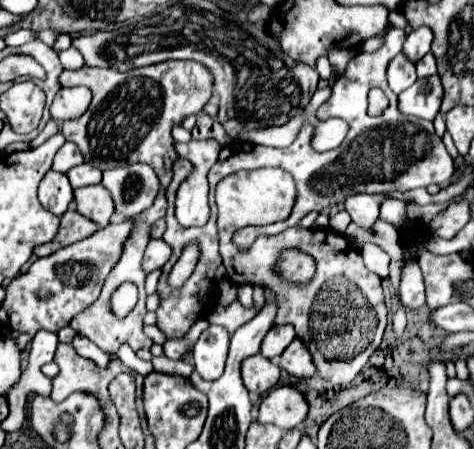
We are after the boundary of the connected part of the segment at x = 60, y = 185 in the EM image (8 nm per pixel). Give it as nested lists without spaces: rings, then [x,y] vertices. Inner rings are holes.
[[[54,170],[46,172],[38,188],[38,198],[46,210],[62,216],[72,202],[72,186],[66,174],[60,174]]]

